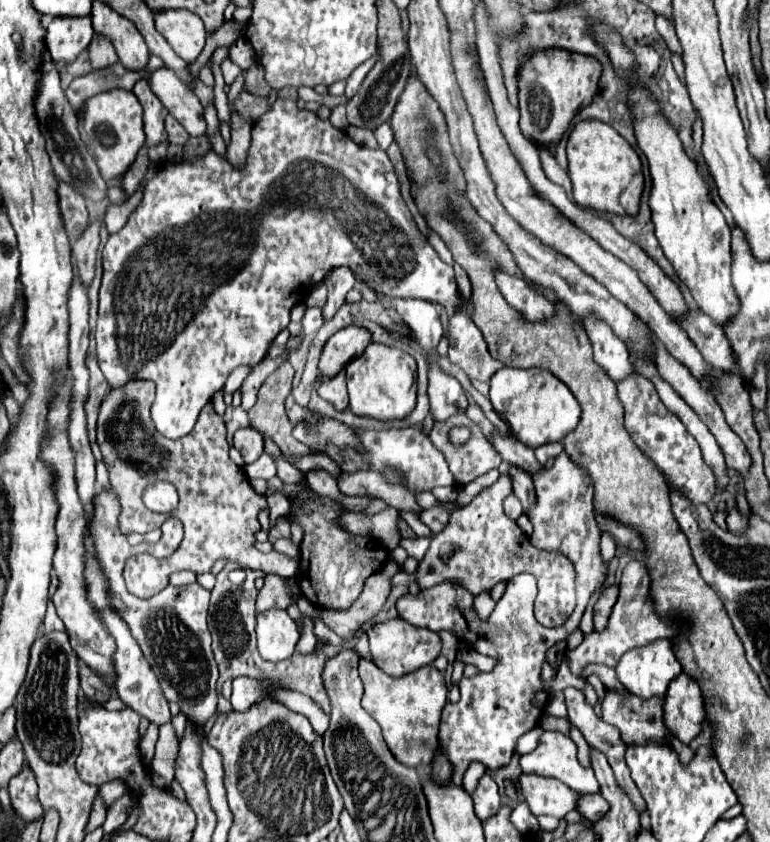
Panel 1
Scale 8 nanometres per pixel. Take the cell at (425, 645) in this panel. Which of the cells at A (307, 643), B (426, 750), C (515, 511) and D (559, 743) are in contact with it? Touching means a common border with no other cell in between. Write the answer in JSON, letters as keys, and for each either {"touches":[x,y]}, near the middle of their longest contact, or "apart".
{"A":"apart","B":{"touches":[395,675]},"C":"apart","D":"apart"}

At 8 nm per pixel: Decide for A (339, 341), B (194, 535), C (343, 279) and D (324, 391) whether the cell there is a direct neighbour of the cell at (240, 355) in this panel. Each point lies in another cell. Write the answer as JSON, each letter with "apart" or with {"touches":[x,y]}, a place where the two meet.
{"A":"apart","B":{"touches":[181,437]},"C":{"touches":[342,266]},"D":"apart"}

